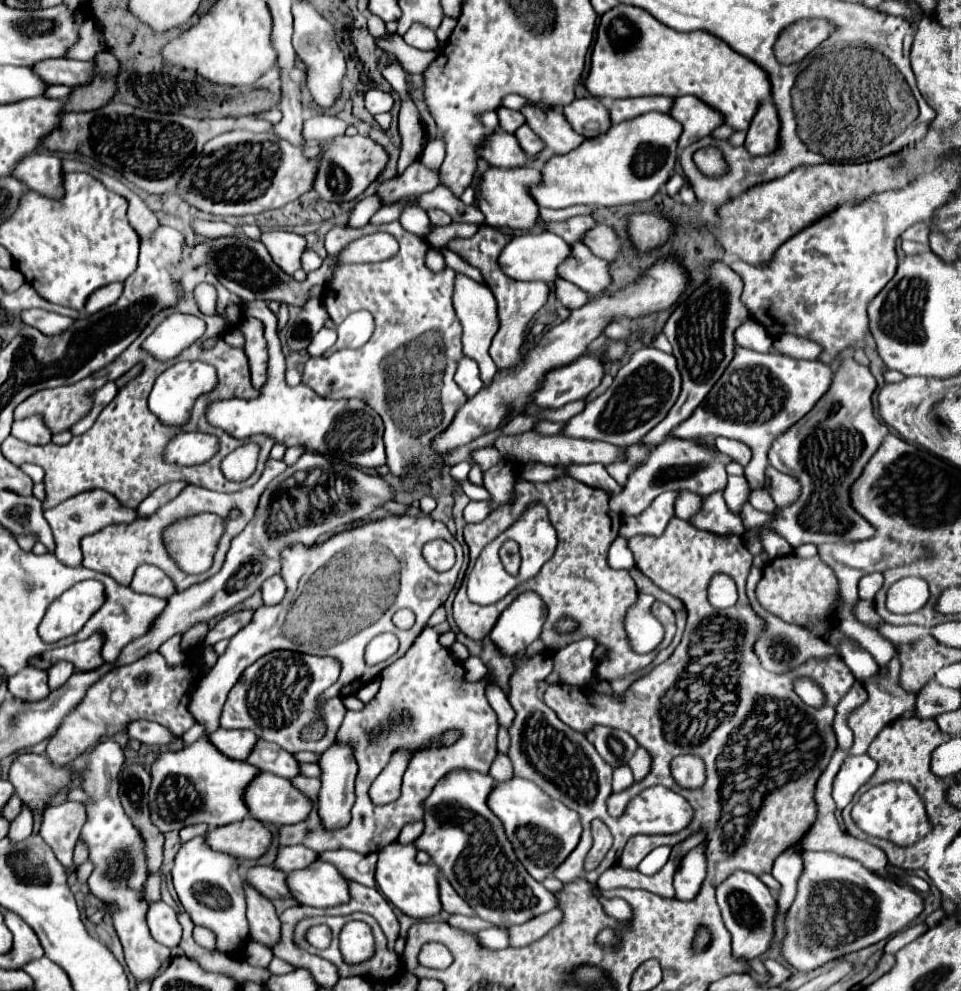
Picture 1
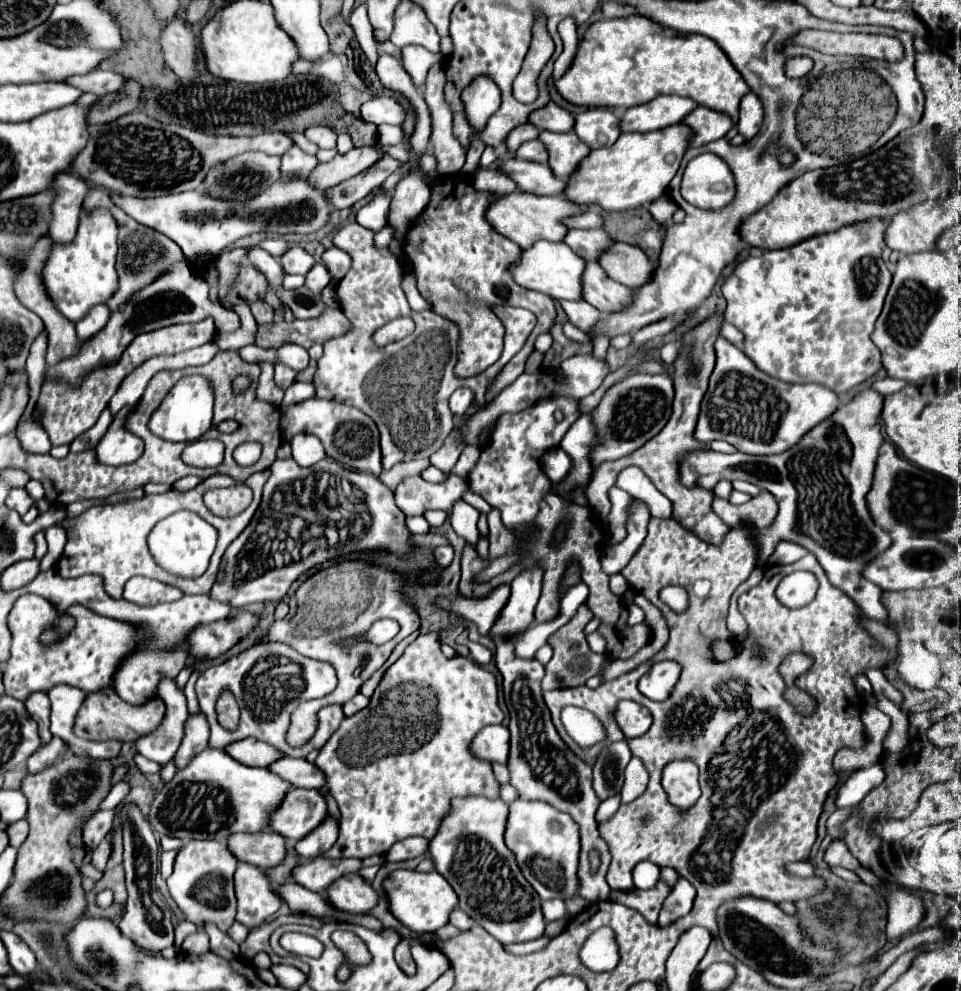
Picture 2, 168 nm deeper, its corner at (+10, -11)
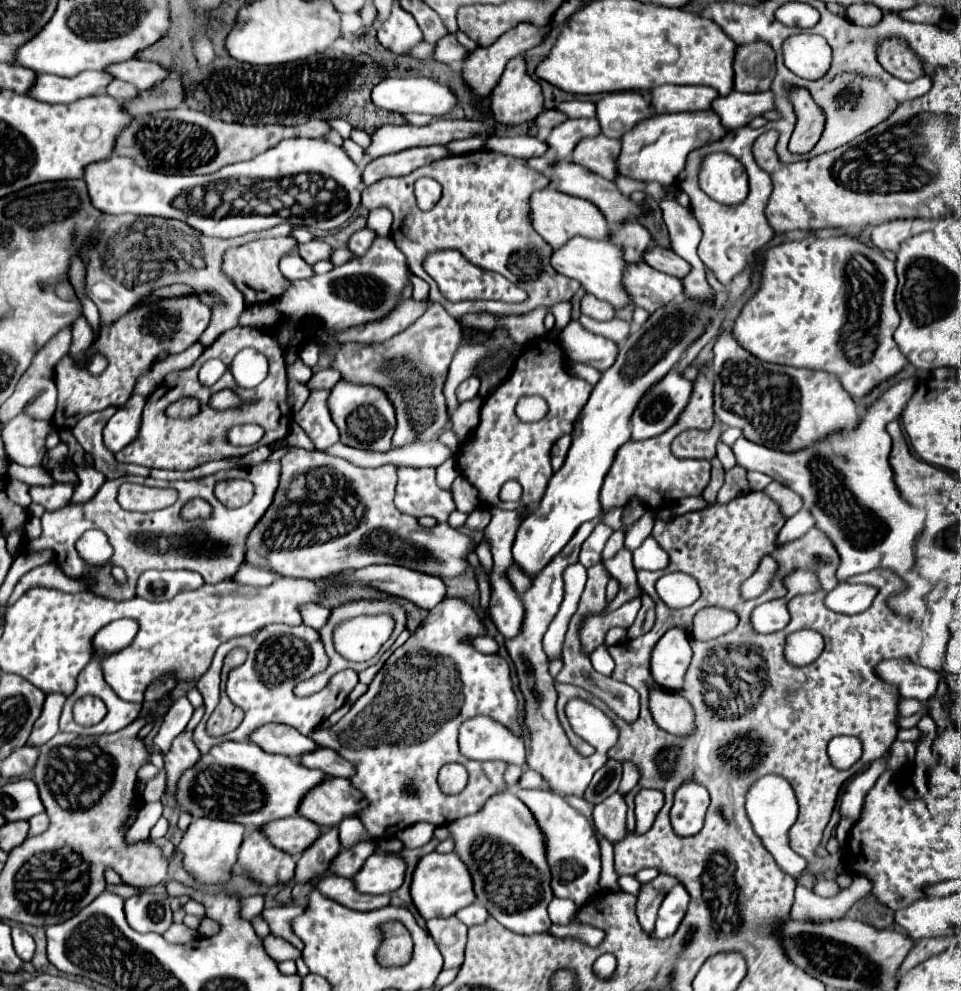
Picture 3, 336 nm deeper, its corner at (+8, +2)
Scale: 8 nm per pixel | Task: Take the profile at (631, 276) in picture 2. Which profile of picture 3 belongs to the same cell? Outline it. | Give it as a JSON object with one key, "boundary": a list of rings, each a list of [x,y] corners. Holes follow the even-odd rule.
{"boundary":[[[651,248],[645,256],[647,264],[661,270],[661,272],[667,272],[667,274],[673,274],[673,276],[687,276],[691,272],[691,264],[689,262],[683,262],[683,258],[679,258],[673,250],[665,250],[665,248]]]}

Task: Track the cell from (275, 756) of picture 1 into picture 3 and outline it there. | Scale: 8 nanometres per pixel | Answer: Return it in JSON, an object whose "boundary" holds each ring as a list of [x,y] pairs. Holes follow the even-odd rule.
{"boundary":[[[319,748],[315,752],[301,756],[301,764],[307,768],[323,770],[329,776],[351,778],[351,774],[355,774],[355,768],[351,766],[351,762],[347,762],[343,756],[335,754],[335,750],[331,750],[331,748]]]}

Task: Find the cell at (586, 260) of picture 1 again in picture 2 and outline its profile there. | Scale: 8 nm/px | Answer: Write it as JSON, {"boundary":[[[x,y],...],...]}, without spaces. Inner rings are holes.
{"boundary":[[[589,263],[589,267],[585,267],[583,291],[585,291],[583,299],[601,313],[623,309],[627,303],[631,303],[631,295],[633,295],[633,289],[613,281],[599,267],[599,263]]]}

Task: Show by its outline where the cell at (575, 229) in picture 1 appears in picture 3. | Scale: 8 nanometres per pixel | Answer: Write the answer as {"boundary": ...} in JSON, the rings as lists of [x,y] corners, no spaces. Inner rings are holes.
{"boundary":[[[625,222],[623,226],[615,226],[611,242],[617,242],[625,248],[625,258],[631,260],[631,264],[643,262],[643,254],[655,246],[653,236],[639,222]]]}

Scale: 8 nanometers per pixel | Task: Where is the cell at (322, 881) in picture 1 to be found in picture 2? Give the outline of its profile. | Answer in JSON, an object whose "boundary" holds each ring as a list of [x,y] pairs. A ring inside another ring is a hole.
{"boundary":[[[343,875],[325,891],[325,899],[341,913],[367,913],[377,903],[377,891],[359,875]]]}

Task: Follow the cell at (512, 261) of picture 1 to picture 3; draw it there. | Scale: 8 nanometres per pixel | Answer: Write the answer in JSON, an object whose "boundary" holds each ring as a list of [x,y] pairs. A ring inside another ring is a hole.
{"boundary":[[[575,236],[563,248],[553,252],[551,264],[555,270],[559,270],[559,274],[565,274],[565,276],[581,282],[581,286],[589,294],[597,296],[599,300],[609,302],[615,310],[621,310],[631,304],[631,296],[627,294],[627,290],[623,286],[623,272],[629,266],[629,262],[623,258],[623,246],[613,244],[609,240],[591,240],[591,238]]]}

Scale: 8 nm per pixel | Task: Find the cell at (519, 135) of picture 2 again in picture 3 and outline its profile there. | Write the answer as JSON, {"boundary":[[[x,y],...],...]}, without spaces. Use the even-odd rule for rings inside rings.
{"boundary":[[[543,110],[539,116],[537,116],[537,126],[539,128],[555,128],[559,126],[561,122],[567,120],[567,114],[559,112],[559,110]]]}

